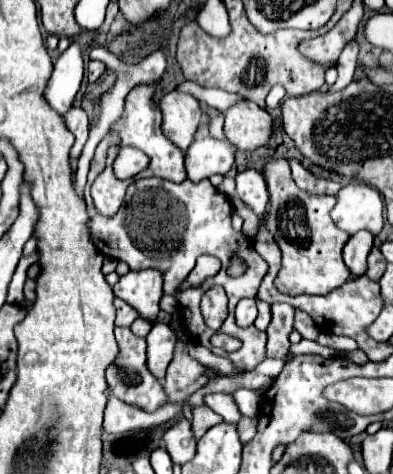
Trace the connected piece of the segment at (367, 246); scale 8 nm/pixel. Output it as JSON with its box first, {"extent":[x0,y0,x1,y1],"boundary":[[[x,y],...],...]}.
{"extent":[344,231,374,277],"boundary":[[[358,231],[344,245],[344,263],[346,263],[346,267],[350,269],[350,273],[354,277],[364,275],[364,271],[366,271],[366,257],[368,257],[368,253],[372,249],[372,243],[374,243],[374,235],[372,233]]]}

